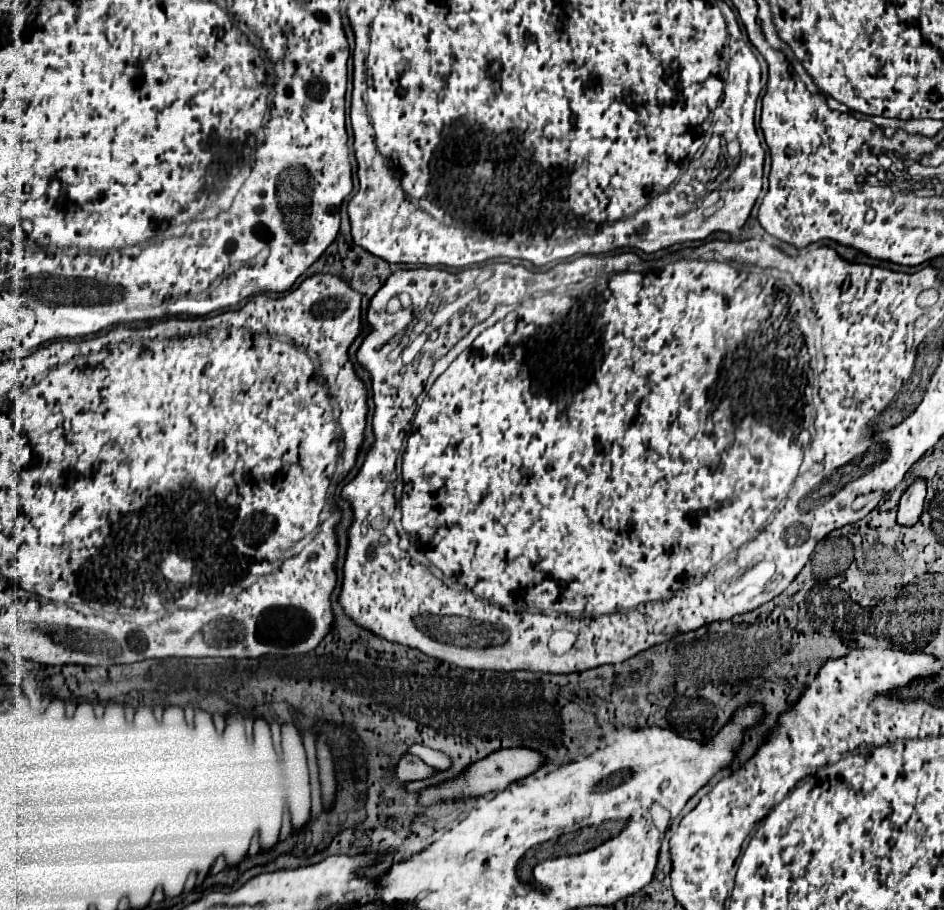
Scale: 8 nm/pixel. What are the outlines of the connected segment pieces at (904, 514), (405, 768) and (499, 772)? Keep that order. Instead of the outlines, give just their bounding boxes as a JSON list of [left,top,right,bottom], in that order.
[[898,479,926,527],[396,755,436,781],[420,747,542,805]]

